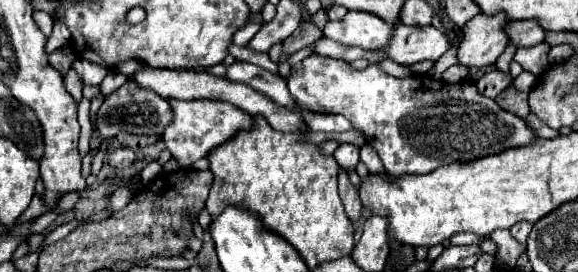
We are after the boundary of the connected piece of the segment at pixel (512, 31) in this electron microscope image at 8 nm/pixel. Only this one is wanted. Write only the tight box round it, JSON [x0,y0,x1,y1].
[506,21,544,47]

